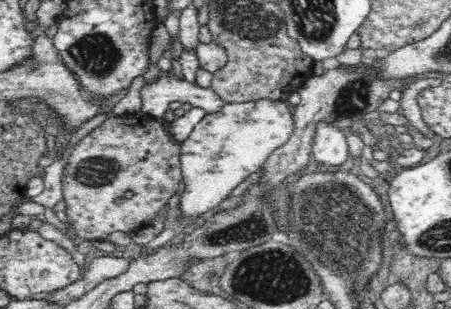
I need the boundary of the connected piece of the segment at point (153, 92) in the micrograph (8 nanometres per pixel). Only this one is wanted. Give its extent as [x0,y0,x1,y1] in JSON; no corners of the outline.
[141,71,225,119]

